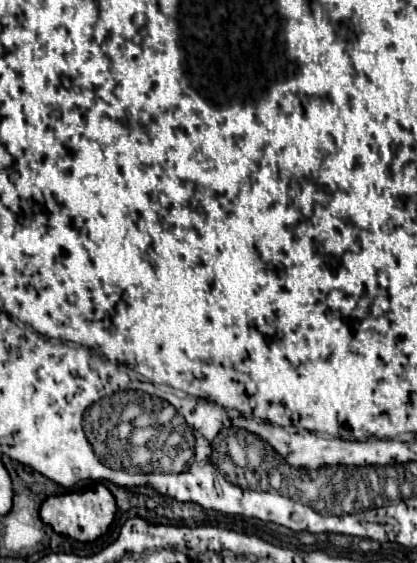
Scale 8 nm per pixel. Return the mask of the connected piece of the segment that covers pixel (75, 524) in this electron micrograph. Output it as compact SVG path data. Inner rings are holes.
M96 484L88 490L74 490L68 494L50 496L50 498L46 498L46 502L40 508L40 518L48 526L52 526L54 532L70 536L80 542L92 542L98 536L102 536L108 530L108 526L112 524L114 514L116 514L116 500L104 484Z

